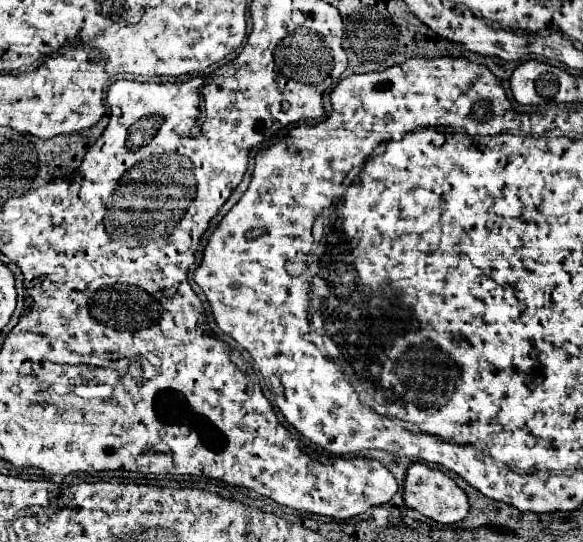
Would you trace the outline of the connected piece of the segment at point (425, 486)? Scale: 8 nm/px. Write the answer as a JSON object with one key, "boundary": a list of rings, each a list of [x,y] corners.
{"boundary":[[[410,464],[404,480],[404,504],[412,510],[418,510],[420,514],[440,522],[440,524],[452,524],[468,516],[468,498],[466,494],[456,486],[452,478],[448,478],[444,472],[428,468],[426,464]]]}

